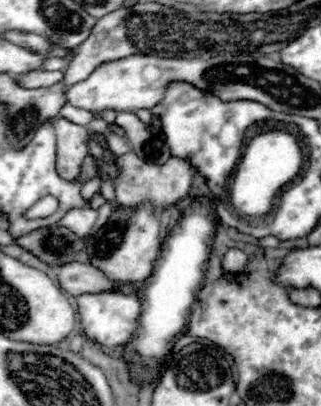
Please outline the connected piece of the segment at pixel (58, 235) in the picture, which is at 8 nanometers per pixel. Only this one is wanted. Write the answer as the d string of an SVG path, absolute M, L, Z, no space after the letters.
M42 227L36 231L36 235L18 237L16 243L50 267L58 267L74 261L72 243L76 239L78 237L66 227Z

